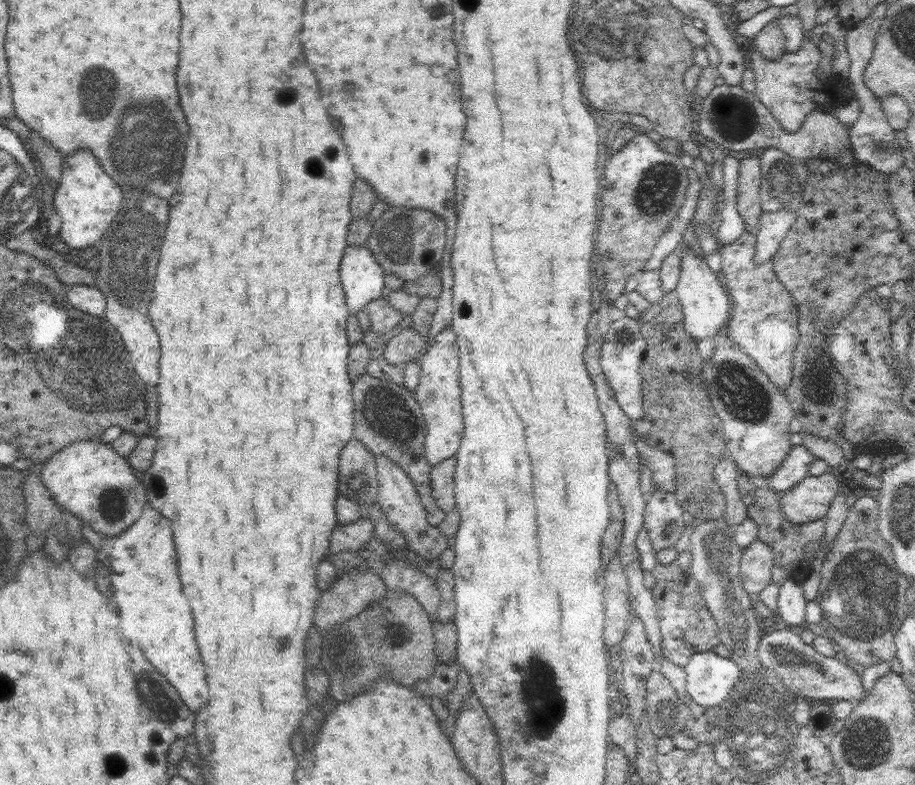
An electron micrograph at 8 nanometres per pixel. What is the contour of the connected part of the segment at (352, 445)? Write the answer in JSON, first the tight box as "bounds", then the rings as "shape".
{"bounds":[339,436,377,504],"shape":[[[355,436],[339,454],[339,496],[359,504],[377,504],[375,456]]]}

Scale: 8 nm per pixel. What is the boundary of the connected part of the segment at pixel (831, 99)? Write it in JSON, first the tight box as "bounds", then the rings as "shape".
{"bounds":[745,40,847,134],"shape":[[[751,40],[751,46],[745,46],[745,54],[747,54],[747,64],[755,74],[755,92],[753,96],[767,108],[767,112],[773,114],[773,118],[779,122],[781,130],[785,130],[787,134],[795,134],[799,132],[799,128],[803,126],[803,122],[807,120],[807,112],[819,110],[819,112],[833,112],[839,104],[847,102],[847,98],[837,98],[835,88],[837,88],[837,76],[829,76],[825,80],[817,80],[815,76],[815,68],[819,66],[821,54],[817,50],[815,42],[805,42],[803,46],[793,52],[793,54],[783,54],[779,60],[767,60],[763,58]]]}

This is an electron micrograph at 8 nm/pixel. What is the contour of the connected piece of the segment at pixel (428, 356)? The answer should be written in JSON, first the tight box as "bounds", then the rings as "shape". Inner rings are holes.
{"bounds":[413,328,465,466],"shape":[[[443,328],[435,336],[433,344],[419,358],[419,386],[413,392],[415,402],[421,408],[421,414],[427,424],[425,436],[425,458],[431,466],[441,464],[447,458],[453,458],[459,450],[465,424],[463,424],[463,406],[461,406],[461,386],[459,386],[459,344],[455,332]]]}

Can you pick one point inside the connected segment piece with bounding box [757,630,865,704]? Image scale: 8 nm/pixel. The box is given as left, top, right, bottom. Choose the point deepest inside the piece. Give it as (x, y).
(804, 674)

